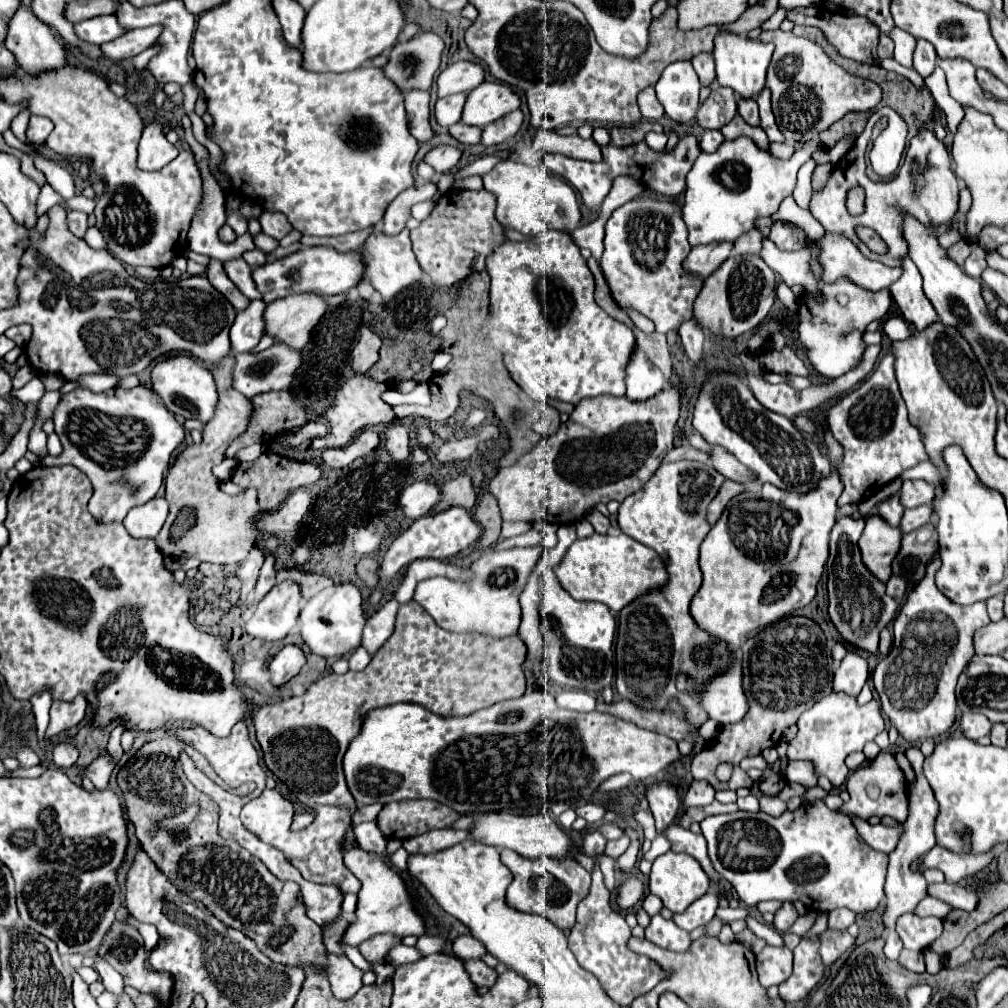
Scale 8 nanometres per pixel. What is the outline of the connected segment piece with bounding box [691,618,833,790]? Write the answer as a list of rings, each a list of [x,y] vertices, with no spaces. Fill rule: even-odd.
[[[785,618],[751,636],[743,644],[743,688],[749,698],[749,714],[737,724],[723,726],[713,748],[695,754],[691,764],[693,780],[707,780],[715,790],[751,788],[753,780],[739,768],[739,762],[747,756],[761,754],[765,748],[773,748],[781,740],[785,728],[797,724],[803,710],[831,694],[831,680],[831,654],[825,650],[825,636],[819,634],[819,626],[813,620]],[[721,762],[731,762],[735,766],[727,784],[715,778],[715,768]]]

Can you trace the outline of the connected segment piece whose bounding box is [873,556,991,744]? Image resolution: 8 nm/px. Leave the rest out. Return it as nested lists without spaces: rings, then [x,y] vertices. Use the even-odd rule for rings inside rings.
[[[935,556],[923,580],[909,592],[893,622],[893,648],[873,670],[873,682],[881,700],[883,712],[909,744],[935,738],[947,732],[957,720],[955,684],[969,658],[975,654],[973,636],[981,626],[991,620],[987,616],[985,602],[971,606],[959,606],[947,600],[935,586],[935,572],[941,568],[939,556]]]

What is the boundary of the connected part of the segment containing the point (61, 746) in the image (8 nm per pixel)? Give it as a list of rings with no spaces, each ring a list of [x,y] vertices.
[[[71,738],[57,742],[57,746],[53,748],[53,762],[59,768],[73,766],[73,762],[77,760],[77,756],[79,756],[79,750],[77,750],[77,746],[75,746],[75,742]]]

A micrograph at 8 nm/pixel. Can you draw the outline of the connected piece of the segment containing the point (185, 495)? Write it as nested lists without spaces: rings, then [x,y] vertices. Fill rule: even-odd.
[[[227,356],[217,368],[213,368],[213,376],[215,376],[217,392],[219,392],[215,416],[213,416],[213,420],[209,420],[209,424],[205,424],[203,442],[187,446],[177,456],[175,464],[167,472],[165,498],[169,502],[169,516],[155,540],[163,554],[169,554],[176,558],[194,558],[202,562],[218,564],[235,564],[237,562],[239,564],[249,556],[251,548],[255,546],[257,538],[261,536],[261,530],[257,528],[257,518],[263,514],[263,510],[259,508],[257,490],[249,488],[239,498],[229,496],[219,490],[219,480],[211,474],[211,466],[219,464],[225,458],[225,448],[247,430],[249,420],[253,416],[253,402],[233,388],[233,376],[231,376],[233,366],[235,366],[235,358]],[[183,508],[194,510],[196,523],[183,537],[171,540],[171,534],[169,534],[171,524],[175,522],[177,514]]]

